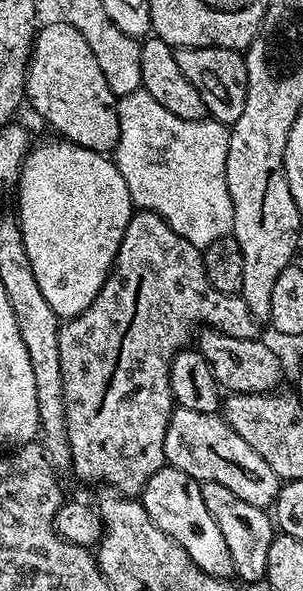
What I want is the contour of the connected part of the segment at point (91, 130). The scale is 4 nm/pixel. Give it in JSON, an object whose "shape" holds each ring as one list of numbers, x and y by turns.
{"shape":[[63,21,48,23,39,28,34,36,32,57,28,61,28,86,26,99,32,107,57,131,57,136,67,142,77,143,91,151,101,153,115,152,118,145,118,96,106,85,106,77,102,77,102,69,98,65,94,53,90,53,90,45,86,45,86,37,74,29,74,25]]}

